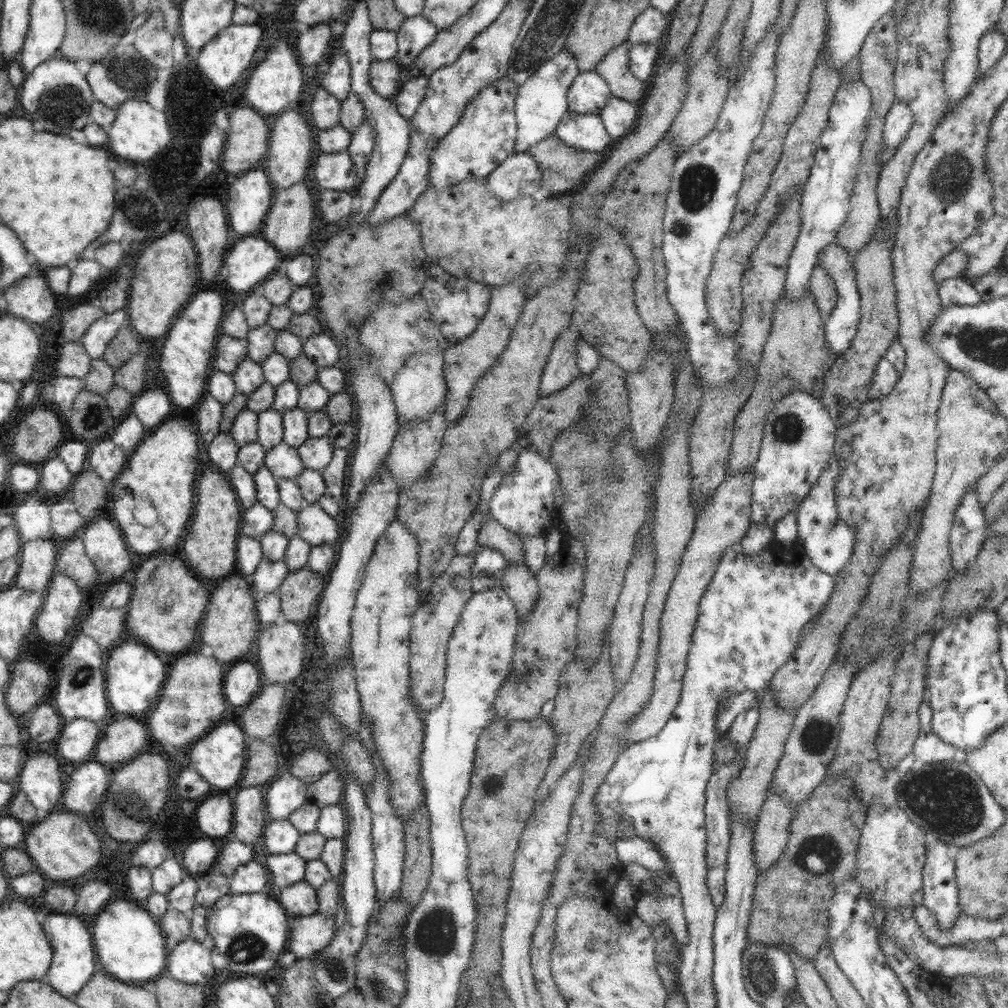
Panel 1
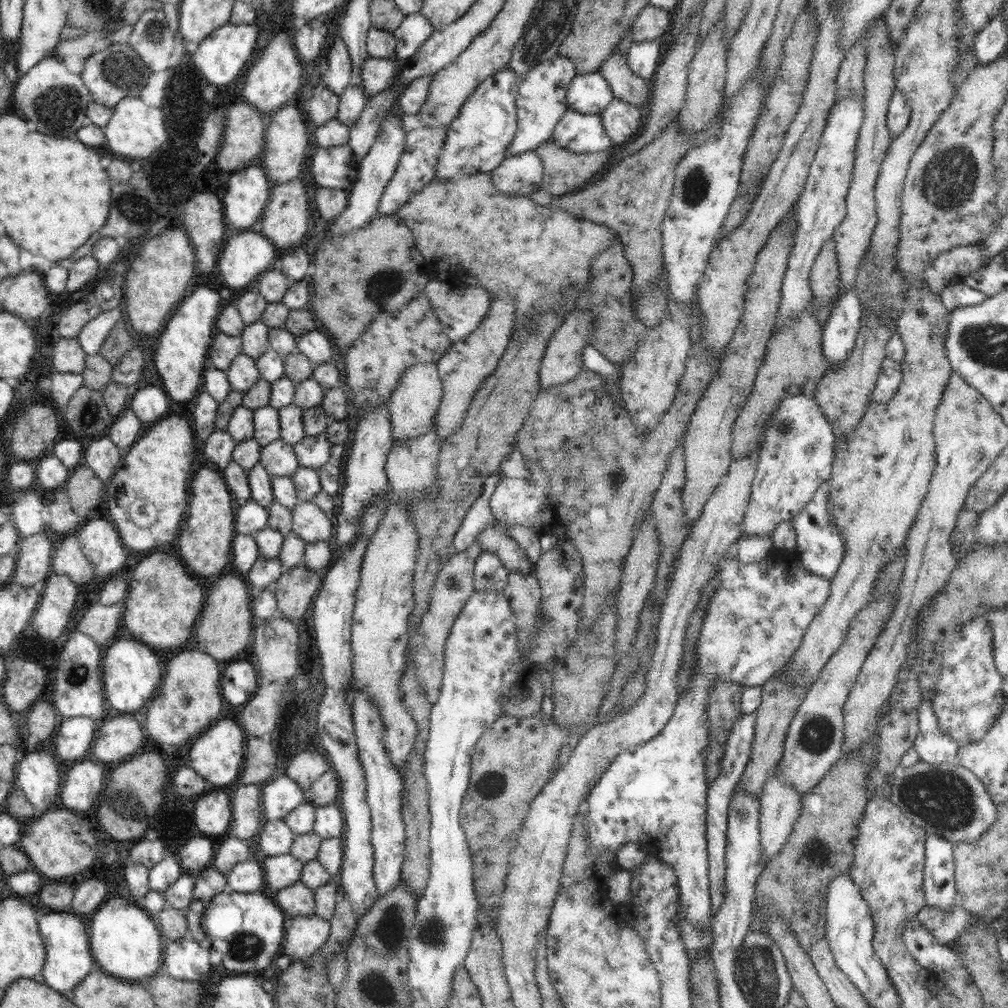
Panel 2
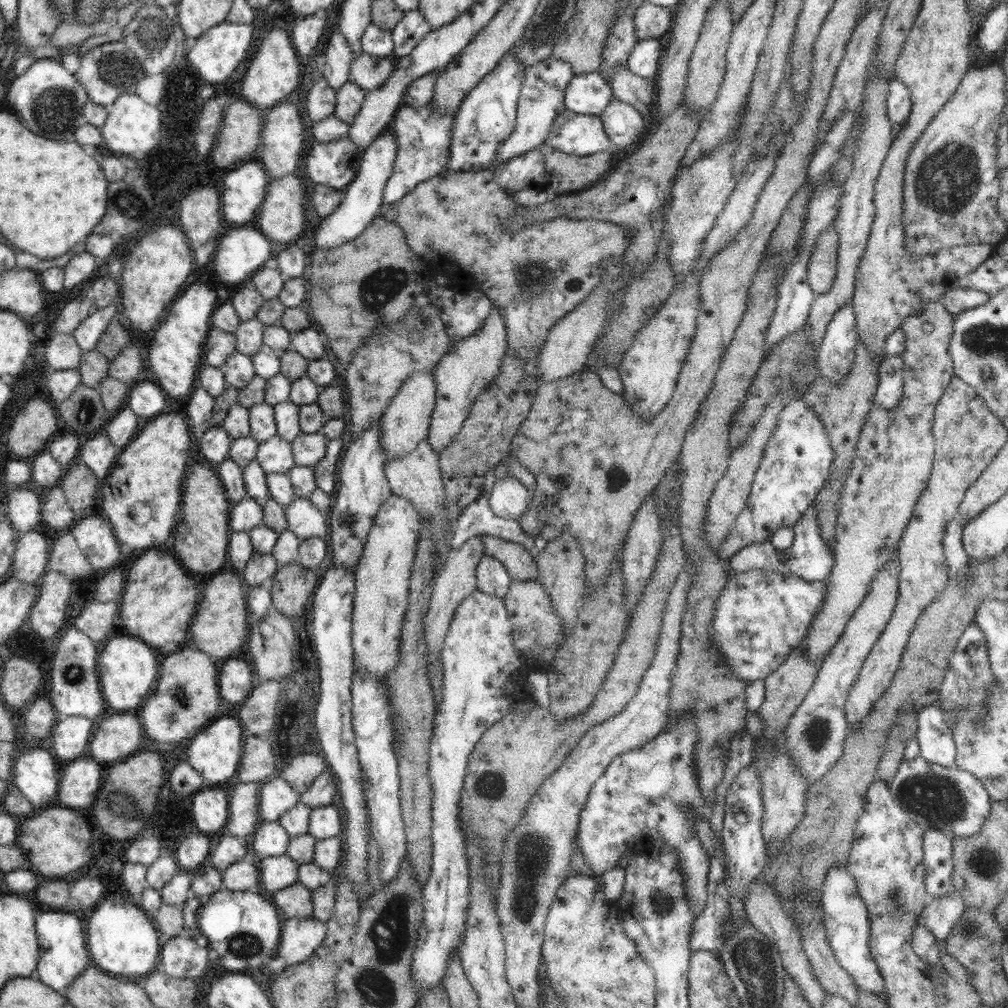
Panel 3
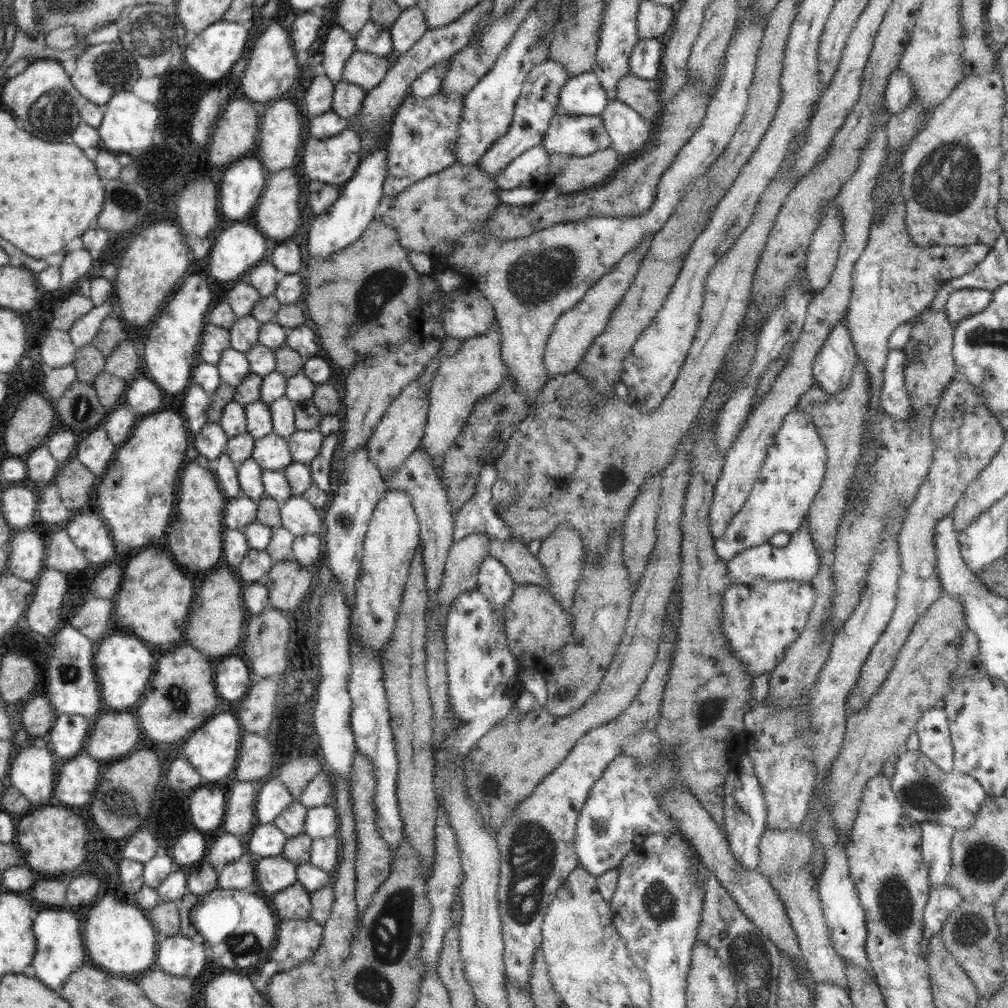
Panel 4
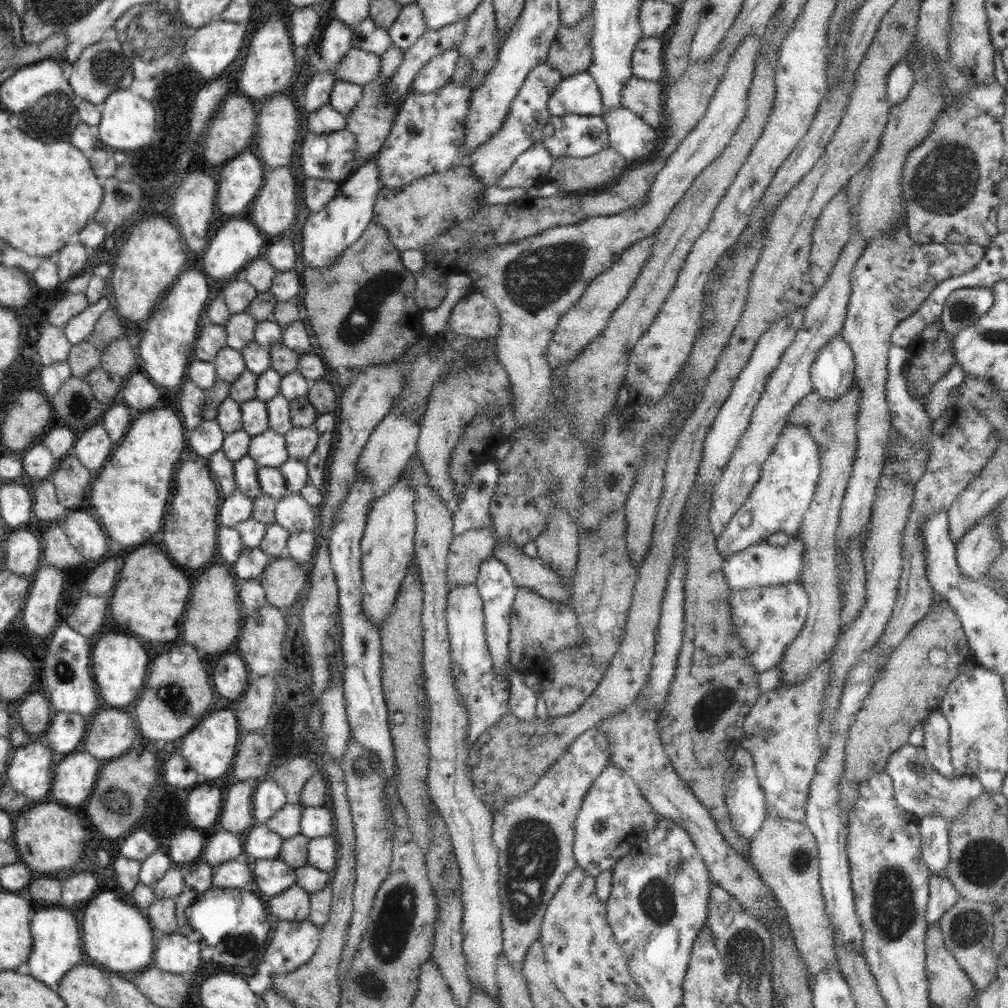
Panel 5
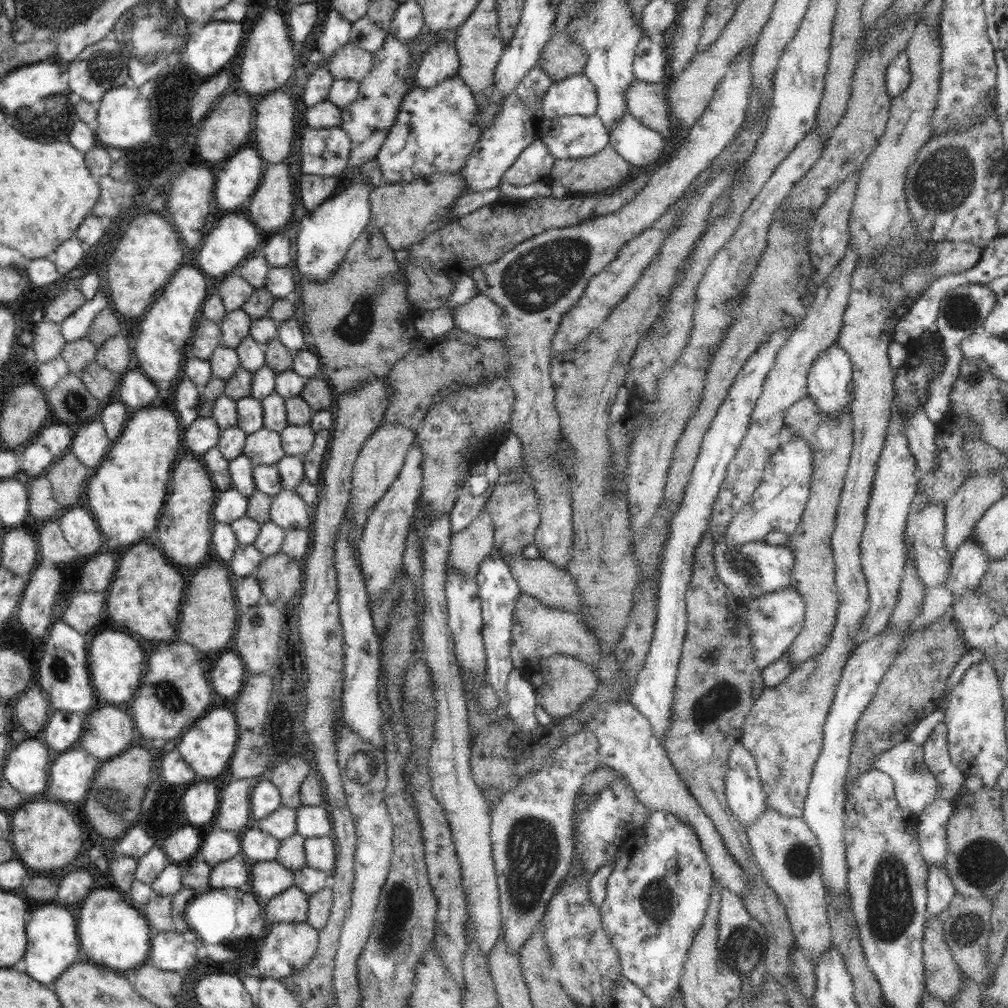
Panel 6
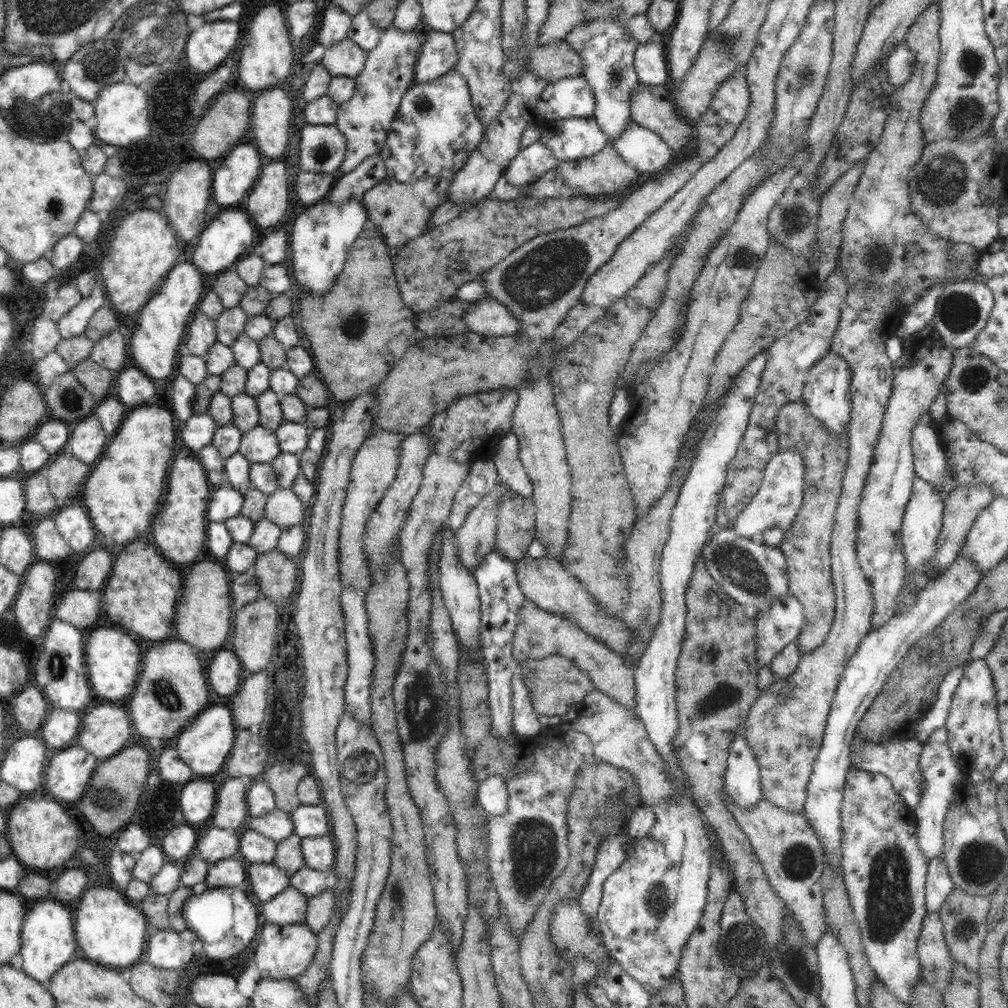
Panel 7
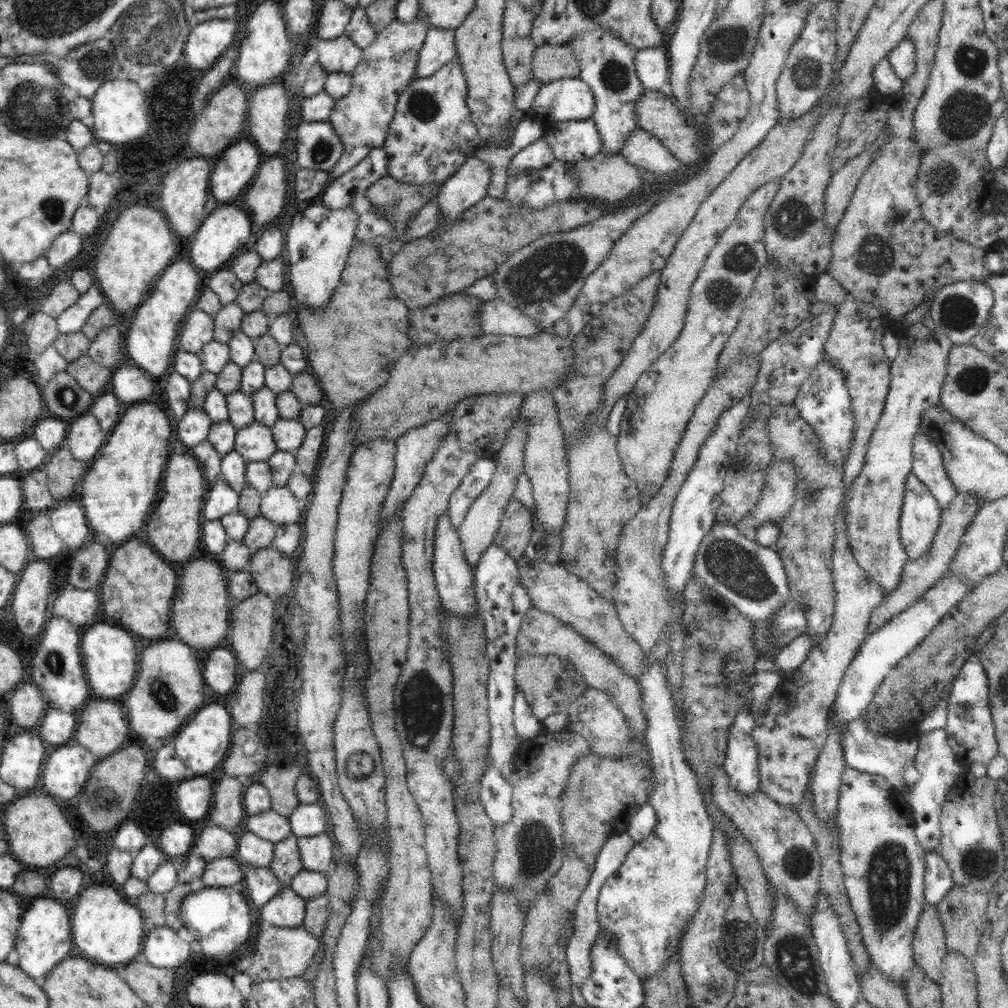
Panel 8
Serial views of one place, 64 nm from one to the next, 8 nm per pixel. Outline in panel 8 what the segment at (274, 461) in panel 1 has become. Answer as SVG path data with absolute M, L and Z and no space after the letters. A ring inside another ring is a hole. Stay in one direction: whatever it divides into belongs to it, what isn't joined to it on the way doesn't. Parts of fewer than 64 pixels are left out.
M256 421L236 430L234 451L247 461L266 461L278 449L270 428Z

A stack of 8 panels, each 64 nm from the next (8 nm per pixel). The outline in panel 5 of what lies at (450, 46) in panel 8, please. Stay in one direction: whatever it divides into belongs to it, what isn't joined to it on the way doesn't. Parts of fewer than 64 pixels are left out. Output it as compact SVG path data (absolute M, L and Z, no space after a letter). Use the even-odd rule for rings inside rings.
M450 50L445 51L442 55L430 58L426 67L419 71L411 89L416 93L430 94L449 84L458 57L458 51Z

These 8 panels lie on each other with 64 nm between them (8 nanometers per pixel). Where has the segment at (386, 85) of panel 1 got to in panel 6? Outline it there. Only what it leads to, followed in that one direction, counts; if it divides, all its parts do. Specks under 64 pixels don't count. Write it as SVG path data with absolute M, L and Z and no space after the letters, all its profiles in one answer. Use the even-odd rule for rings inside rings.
M347 44L325 62L325 68L334 79L345 79L362 83L373 70L374 55L358 46Z

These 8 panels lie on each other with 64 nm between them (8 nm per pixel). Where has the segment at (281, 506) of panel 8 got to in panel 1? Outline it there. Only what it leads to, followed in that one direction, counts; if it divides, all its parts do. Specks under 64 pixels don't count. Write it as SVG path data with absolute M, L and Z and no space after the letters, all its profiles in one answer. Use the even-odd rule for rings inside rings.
M306 504L298 511L297 536L309 542L311 546L336 545L342 528L339 520L330 517L319 504Z

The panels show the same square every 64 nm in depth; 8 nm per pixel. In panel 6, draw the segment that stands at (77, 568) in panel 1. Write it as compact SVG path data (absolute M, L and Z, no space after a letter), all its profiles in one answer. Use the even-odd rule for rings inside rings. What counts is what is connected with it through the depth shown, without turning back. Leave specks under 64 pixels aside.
M46 520L44 528L40 528L40 532L38 532L36 542L41 562L44 562L44 558L46 558L52 564L68 564L80 557L79 553L66 541L55 520Z

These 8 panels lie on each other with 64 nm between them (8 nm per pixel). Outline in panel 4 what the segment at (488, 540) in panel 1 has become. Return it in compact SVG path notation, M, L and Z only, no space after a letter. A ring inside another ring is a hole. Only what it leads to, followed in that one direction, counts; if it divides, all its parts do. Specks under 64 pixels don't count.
M491 538L489 555L506 568L515 583L540 585L550 590L550 582L544 568L524 543L518 540L503 542Z

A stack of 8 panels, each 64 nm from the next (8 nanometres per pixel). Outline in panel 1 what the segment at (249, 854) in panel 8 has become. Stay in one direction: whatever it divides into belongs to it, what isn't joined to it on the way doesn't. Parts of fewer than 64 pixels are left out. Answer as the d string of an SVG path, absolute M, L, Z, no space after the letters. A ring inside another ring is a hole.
M288 819L269 820L262 832L266 849L272 855L294 851L300 835Z

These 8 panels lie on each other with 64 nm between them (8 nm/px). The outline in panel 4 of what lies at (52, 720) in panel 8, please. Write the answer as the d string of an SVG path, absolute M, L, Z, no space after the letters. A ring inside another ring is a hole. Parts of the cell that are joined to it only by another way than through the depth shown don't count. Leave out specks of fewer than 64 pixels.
M57 714L50 730L50 746L60 758L72 758L88 740L92 720L76 714Z

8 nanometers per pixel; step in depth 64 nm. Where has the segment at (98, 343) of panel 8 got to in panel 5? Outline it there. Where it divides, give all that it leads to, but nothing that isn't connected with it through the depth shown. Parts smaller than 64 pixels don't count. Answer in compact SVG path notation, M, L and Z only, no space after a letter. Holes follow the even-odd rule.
M127 338L112 340L108 348L101 352L100 366L104 370L122 376L125 381L137 371L139 360L136 350L130 346Z

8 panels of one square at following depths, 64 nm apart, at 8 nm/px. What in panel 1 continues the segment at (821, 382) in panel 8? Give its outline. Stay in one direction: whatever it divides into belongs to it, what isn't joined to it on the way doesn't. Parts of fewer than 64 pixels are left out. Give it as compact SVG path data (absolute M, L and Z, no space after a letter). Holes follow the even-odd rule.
M832 241L830 244L824 246L824 248L820 250L820 253L818 253L817 264L822 264L822 268L830 274L837 293L836 306L834 306L834 310L829 313L829 316L824 319L826 343L828 343L830 349L834 349L836 353L842 354L850 347L850 343L852 343L852 339L856 336L860 322L861 296L857 288L855 262L852 261L852 257L850 257L850 253L848 253L846 247L842 247L842 245L838 245L836 241Z

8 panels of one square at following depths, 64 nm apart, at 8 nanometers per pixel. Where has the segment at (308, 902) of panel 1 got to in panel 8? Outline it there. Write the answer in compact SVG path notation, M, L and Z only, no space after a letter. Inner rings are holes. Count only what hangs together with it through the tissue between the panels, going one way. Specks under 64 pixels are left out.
M289 886L273 896L259 911L264 925L278 927L300 927L305 918L305 899L294 892Z

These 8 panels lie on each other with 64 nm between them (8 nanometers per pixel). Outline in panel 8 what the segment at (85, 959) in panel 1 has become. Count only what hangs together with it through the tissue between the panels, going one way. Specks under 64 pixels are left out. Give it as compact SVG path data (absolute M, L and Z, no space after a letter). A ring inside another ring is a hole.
M36 897L25 901L22 922L14 944L20 958L18 968L32 979L46 978L62 960L70 957L72 942L71 915L59 900Z

